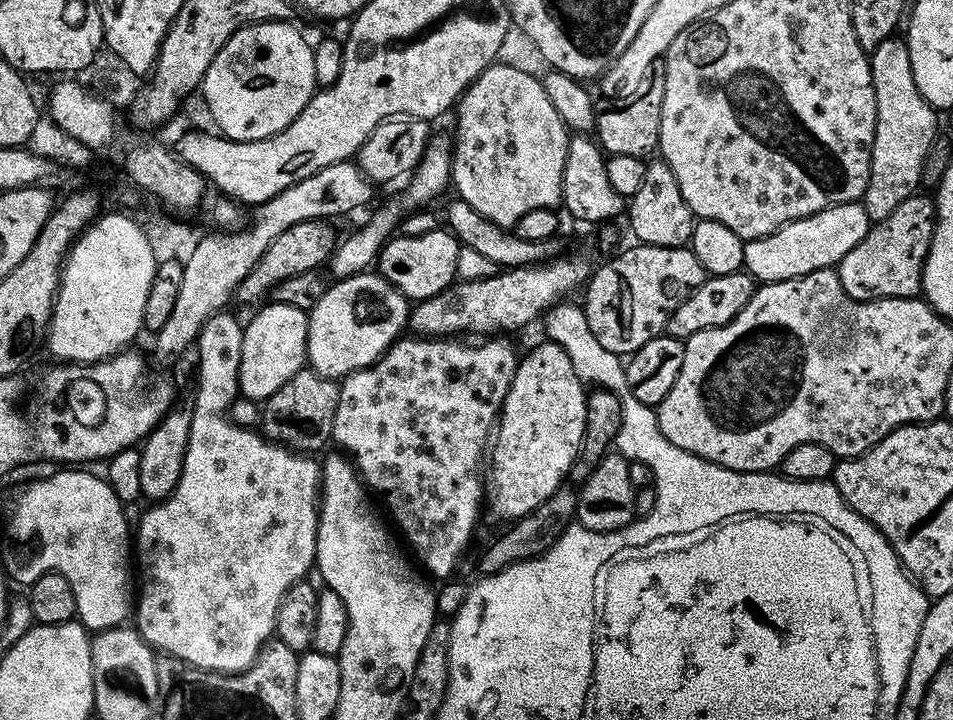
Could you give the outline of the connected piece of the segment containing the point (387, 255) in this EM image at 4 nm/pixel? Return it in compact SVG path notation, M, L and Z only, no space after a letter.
M447 230L417 236L396 234L380 249L378 271L410 302L434 298L451 288L457 279L456 267L461 247L460 241Z

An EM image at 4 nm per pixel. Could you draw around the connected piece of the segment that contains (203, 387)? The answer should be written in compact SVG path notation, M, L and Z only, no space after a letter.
M221 310L207 320L207 322L200 328L200 335L196 338L194 345L194 353L200 361L196 364L196 401L190 404L192 409L192 425L190 426L190 438L188 439L188 445L186 446L186 454L184 455L184 461L182 462L182 474L178 478L178 486L174 486L174 490L168 497L162 502L156 502L151 505L152 508L143 513L140 517L140 523L135 525L134 528L134 560L140 563L140 584L138 580L138 599L134 604L134 627L137 632L140 633L147 644L152 645L153 649L157 653L172 656L176 660L183 660L185 664L192 664L195 668L205 668L207 672L227 672L229 674L237 674L239 672L245 672L253 662L256 661L256 655L259 654L260 649L268 643L269 640L273 639L276 630L276 614L280 609L280 603L284 600L284 595L297 584L300 580L305 579L309 574L308 571L313 571L316 562L316 527L320 521L320 513L318 511L318 505L320 503L320 464L317 463L311 455L301 454L293 449L285 448L283 444L274 444L271 440L265 438L259 431L250 428L239 428L237 424L233 424L228 419L227 413L228 405L236 399L240 390L240 363L242 362L242 338L244 337L244 329L241 321L236 321L234 317L228 313L228 310Z

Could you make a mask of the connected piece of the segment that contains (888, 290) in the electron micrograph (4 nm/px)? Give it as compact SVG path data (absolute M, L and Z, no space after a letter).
M913 194L901 202L886 218L869 227L866 238L842 258L835 270L842 290L852 300L885 300L886 298L919 297L922 292L924 263L932 241L932 226L936 218L931 195Z

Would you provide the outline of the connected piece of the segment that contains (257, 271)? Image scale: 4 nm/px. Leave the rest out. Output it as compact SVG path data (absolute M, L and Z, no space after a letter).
M303 220L301 223L290 226L290 229L284 230L267 247L265 254L255 264L254 270L236 288L235 299L244 304L253 303L252 305L255 305L279 281L302 272L319 269L329 259L332 249L336 245L336 237L334 238L332 226L329 221Z

